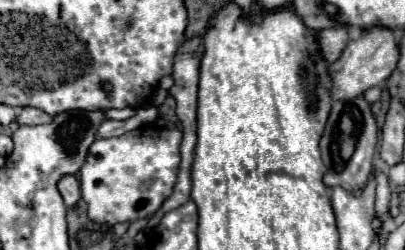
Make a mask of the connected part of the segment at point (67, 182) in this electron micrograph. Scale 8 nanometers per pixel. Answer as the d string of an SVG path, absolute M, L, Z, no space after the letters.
M62 175L58 181L58 191L66 203L68 209L74 209L80 199L80 185L74 175Z

